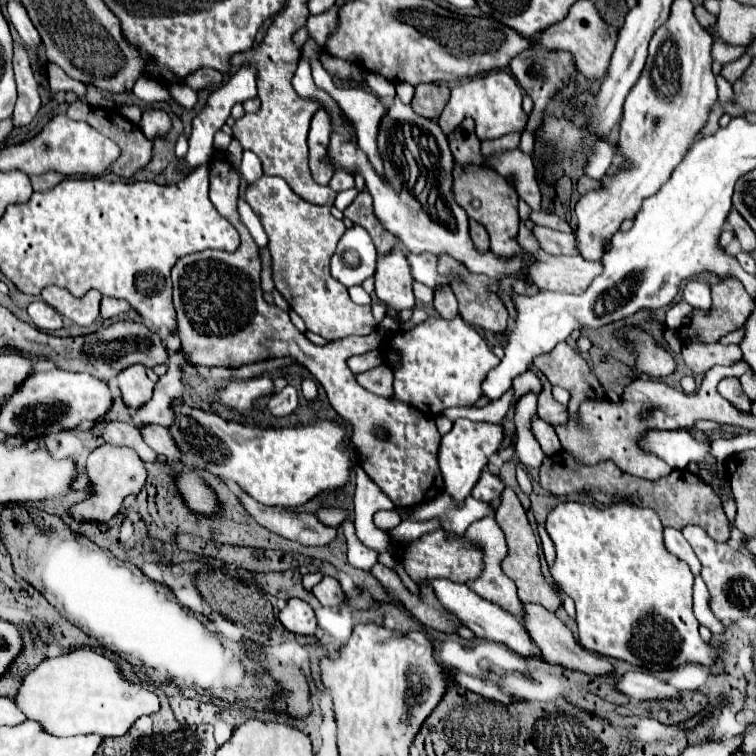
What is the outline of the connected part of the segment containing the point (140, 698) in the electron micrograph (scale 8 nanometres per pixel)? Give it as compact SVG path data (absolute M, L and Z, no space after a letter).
M88 648L44 660L24 676L14 700L26 718L40 722L54 736L122 736L140 716L160 710L160 698L154 692L130 682L114 660Z

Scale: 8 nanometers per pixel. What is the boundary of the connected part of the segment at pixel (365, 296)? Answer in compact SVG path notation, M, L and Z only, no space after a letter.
M361 285L349 288L348 293L352 301L359 305L370 305L372 303L371 296L362 288Z

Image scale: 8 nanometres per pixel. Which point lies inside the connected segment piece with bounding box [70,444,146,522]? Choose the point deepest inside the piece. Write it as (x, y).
(116, 471)

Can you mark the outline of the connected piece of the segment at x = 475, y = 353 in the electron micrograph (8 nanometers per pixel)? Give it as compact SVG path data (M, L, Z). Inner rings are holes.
M460 316L454 320L428 318L410 332L392 334L388 346L402 356L402 366L394 372L394 400L412 404L428 416L440 416L452 406L472 406L482 396L484 376L498 366L486 340Z

